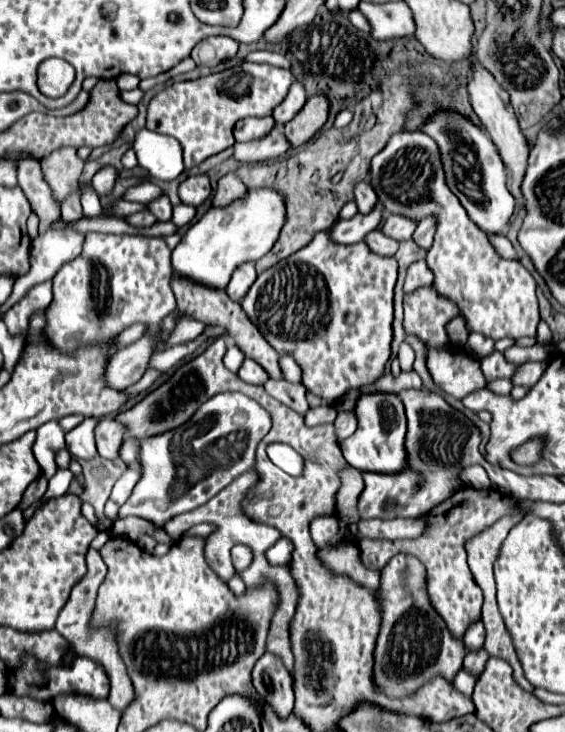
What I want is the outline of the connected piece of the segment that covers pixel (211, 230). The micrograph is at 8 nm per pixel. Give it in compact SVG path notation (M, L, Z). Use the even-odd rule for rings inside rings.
M275 187L249 189L243 197L229 203L227 207L211 207L189 231L183 241L173 249L171 263L177 275L225 289L231 273L247 261L257 261L267 255L273 243L279 239L279 231L285 225L287 209L285 197Z

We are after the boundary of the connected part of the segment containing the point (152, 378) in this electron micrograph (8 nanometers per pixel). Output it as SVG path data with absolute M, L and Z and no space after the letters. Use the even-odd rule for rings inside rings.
M149 369L137 385L133 385L133 387L129 387L129 389L127 389L127 393L129 393L129 395L135 395L135 393L141 393L141 391L149 389L149 387L151 387L151 385L161 377L161 375L163 375L163 373L161 373L161 371L157 373L157 369Z

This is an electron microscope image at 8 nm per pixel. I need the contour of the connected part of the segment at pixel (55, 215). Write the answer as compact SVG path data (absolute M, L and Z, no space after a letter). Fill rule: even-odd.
M19 159L19 183L25 195L31 201L33 211L39 215L39 235L47 233L57 219L61 219L61 205L57 203L53 189L45 181L41 173L41 165L37 159ZM41 223L47 225L47 229L41 229Z

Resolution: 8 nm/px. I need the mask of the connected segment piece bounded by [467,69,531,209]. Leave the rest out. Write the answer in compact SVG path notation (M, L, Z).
M473 69L473 77L469 79L469 97L471 97L471 105L475 115L479 117L479 125L481 129L489 135L489 139L493 141L497 153L501 155L501 161L505 163L507 171L509 171L509 179L511 179L511 193L517 199L517 205L521 209L525 209L525 197L521 193L521 181L527 169L527 157L529 157L529 143L525 139L525 135L521 133L519 125L517 125L517 117L509 105L509 95L501 89L501 85L497 85L497 81L493 81L491 73L485 69Z

